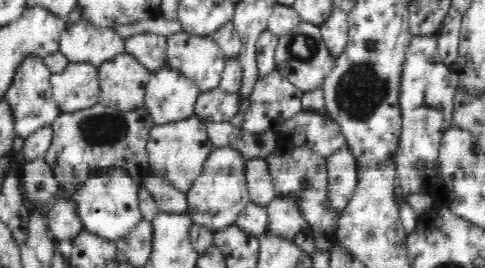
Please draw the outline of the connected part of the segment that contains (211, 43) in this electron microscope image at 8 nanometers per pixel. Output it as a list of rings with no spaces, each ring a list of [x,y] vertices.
[[[180,31],[166,39],[166,64],[190,78],[201,92],[219,87],[226,56],[211,36]]]

